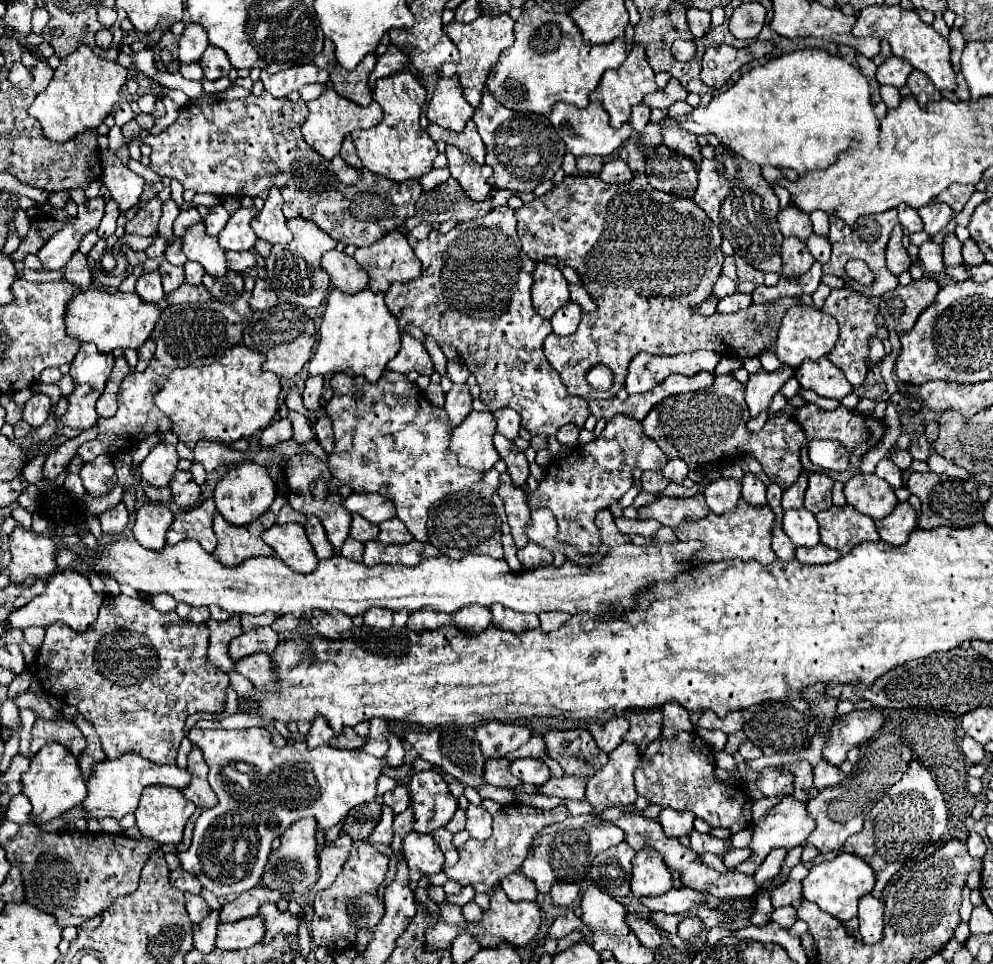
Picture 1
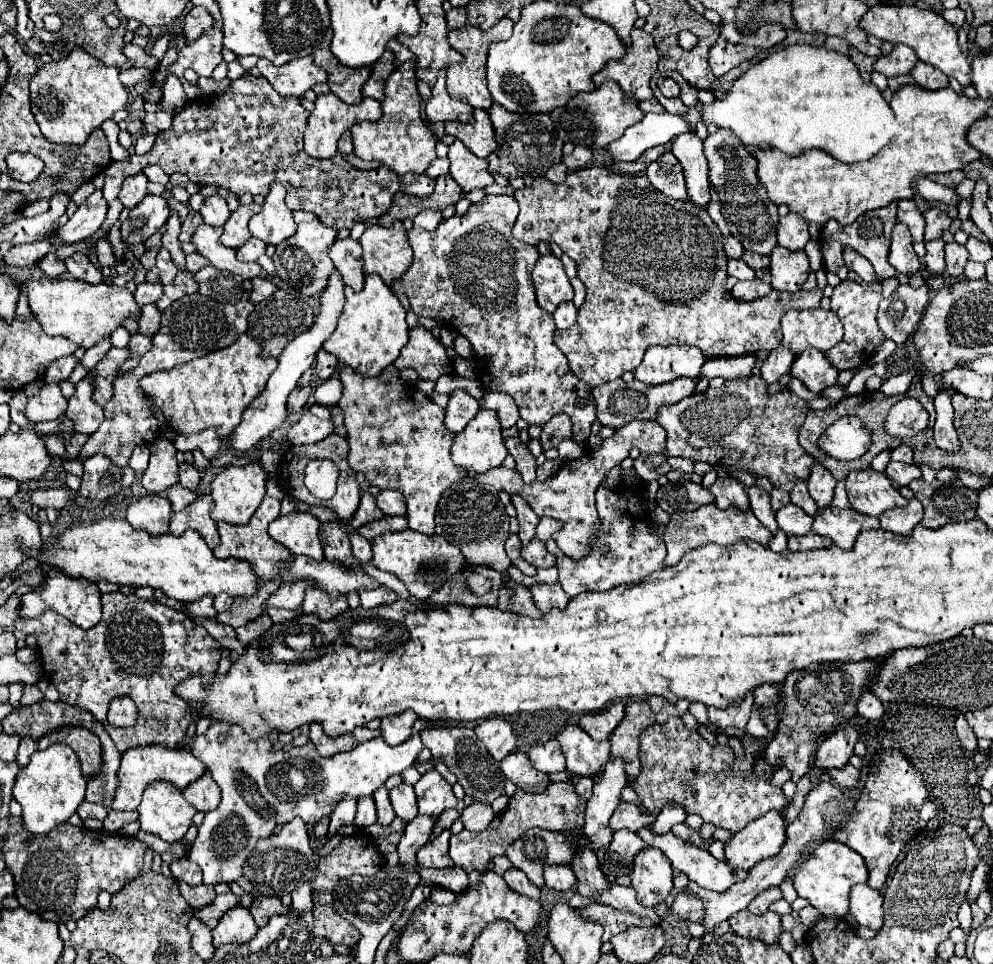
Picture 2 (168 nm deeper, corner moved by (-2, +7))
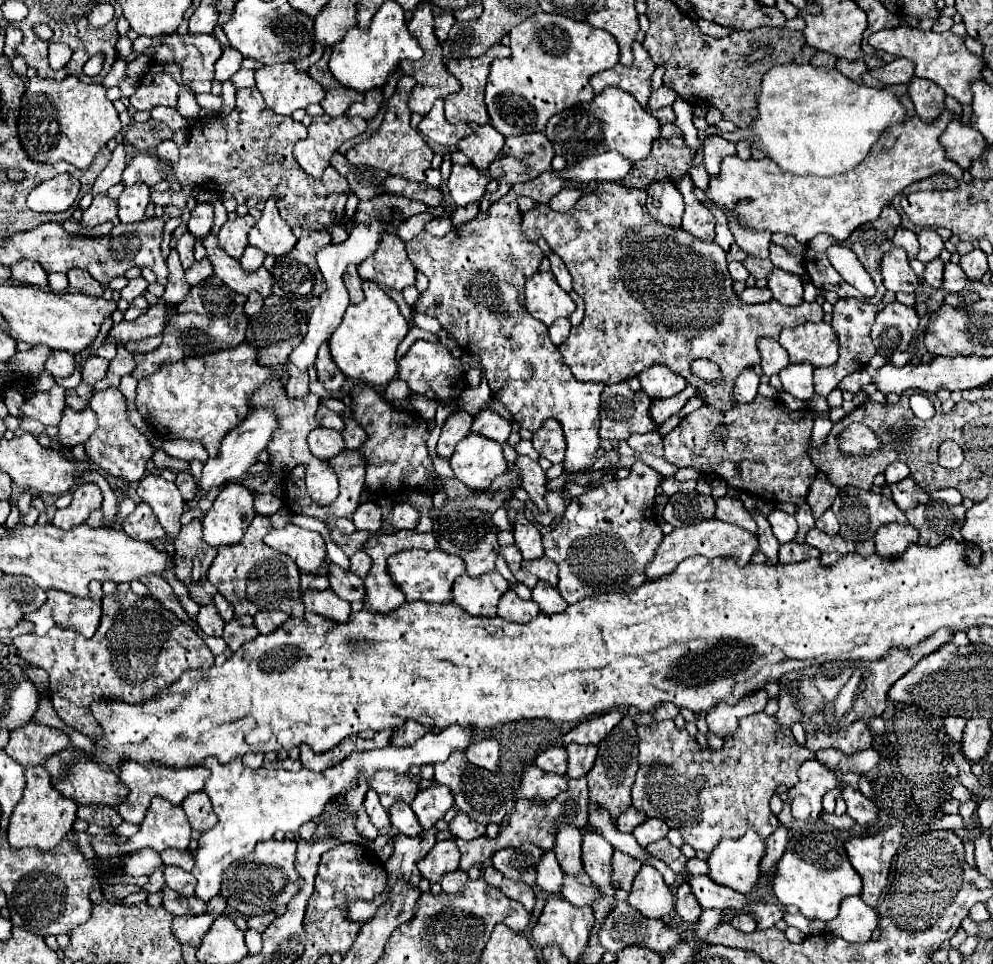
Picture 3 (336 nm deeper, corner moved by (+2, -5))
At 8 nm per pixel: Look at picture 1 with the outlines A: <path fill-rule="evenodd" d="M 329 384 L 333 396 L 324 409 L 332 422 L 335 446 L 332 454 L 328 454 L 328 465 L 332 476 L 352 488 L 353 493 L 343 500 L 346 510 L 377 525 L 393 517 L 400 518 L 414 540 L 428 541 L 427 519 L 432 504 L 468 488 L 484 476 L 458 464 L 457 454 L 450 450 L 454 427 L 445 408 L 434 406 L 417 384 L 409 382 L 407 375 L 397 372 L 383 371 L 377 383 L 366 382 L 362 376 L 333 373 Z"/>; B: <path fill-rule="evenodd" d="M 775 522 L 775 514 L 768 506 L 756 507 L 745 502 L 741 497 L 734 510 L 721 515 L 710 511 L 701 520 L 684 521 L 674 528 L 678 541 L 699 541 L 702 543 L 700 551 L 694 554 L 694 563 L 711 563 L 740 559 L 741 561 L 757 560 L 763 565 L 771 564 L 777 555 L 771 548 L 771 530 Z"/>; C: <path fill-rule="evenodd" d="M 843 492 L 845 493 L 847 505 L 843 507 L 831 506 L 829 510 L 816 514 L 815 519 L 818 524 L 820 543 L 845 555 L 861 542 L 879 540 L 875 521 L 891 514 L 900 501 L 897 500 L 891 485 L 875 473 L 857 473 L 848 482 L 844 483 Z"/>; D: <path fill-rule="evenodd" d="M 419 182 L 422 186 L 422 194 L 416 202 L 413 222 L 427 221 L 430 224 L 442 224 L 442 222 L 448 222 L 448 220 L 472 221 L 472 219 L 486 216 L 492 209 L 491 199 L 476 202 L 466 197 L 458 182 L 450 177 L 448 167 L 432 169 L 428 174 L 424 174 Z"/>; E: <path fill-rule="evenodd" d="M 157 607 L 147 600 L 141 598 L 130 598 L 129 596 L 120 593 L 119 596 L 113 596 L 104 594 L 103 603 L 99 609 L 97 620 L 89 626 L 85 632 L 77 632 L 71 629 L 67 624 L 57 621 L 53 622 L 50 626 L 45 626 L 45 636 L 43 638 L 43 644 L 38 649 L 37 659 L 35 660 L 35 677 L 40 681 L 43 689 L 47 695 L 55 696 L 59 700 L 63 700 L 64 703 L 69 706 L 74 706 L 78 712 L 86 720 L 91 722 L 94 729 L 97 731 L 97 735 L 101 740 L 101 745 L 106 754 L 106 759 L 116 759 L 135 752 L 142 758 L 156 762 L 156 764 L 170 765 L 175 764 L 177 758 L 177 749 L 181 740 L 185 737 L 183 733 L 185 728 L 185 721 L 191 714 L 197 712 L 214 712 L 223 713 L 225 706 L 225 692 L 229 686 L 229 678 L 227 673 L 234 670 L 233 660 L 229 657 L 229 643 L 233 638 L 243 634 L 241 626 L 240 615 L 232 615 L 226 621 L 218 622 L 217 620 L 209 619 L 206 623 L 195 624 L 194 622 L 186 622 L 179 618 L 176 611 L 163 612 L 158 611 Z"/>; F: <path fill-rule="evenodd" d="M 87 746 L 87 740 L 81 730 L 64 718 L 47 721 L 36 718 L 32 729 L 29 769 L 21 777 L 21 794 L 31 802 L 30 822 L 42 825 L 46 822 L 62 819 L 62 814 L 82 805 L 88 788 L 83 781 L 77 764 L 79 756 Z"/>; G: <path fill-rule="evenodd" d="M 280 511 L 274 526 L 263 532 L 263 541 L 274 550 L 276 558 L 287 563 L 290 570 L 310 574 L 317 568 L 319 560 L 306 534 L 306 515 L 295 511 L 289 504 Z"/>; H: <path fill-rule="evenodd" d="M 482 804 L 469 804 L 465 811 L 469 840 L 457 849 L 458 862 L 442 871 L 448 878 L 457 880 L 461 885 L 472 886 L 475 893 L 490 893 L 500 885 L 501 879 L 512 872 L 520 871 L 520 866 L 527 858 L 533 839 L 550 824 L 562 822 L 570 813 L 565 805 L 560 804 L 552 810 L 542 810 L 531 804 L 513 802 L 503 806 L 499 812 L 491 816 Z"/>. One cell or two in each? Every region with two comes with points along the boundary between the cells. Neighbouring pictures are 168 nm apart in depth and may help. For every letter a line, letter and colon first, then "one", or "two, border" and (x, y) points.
A: two, border (353, 493), (378, 493), (387, 497), (395, 506), (396, 516)
B: one
C: two, border (847, 505), (851, 505), (858, 511), (865, 513), (874, 521)
D: two, border (450, 177), (436, 187), (422, 191)
E: two, border (206, 623), (209, 634), (207, 659), (218, 669), (226, 673)
F: two, border (32, 755), (46, 744), (57, 742), (76, 759)
G: two, border (275, 523), (282, 524), (295, 521), (303, 525)
H: two, border (492, 816), (491, 832), (487, 839), (478, 840), (469, 837)

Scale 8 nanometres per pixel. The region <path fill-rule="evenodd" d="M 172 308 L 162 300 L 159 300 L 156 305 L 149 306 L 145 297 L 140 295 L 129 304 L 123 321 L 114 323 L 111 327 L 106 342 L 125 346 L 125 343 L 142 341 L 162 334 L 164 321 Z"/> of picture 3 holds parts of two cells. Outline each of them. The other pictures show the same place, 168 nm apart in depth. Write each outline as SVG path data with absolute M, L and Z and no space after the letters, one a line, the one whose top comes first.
M143 295L135 298L131 304L129 304L129 308L125 311L124 319L126 321L135 321L138 319L140 315L143 315L146 311L149 310L149 303Z
M159 300L156 305L149 306L149 310L140 315L135 321L119 321L114 323L107 335L106 342L115 345L142 341L148 337L162 334L164 321L173 307Z

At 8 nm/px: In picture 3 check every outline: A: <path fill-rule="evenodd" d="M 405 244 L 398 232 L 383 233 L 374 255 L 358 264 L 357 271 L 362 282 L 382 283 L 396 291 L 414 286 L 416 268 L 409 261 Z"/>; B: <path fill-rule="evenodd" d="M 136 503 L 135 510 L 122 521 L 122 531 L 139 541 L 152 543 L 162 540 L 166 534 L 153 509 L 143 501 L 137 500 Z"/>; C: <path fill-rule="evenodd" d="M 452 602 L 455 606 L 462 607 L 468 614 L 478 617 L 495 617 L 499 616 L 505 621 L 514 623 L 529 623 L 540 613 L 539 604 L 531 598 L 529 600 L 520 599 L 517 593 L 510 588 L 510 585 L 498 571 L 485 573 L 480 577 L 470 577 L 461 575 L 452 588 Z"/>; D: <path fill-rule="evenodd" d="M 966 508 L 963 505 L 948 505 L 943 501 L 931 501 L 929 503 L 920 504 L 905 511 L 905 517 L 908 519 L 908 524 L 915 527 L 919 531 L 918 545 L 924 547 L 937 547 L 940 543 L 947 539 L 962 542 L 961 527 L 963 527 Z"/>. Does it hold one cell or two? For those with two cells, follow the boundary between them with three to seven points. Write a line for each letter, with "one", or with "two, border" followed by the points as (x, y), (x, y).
A: one
B: one
C: two, border (510, 588), (498, 600), (497, 615)
D: one

